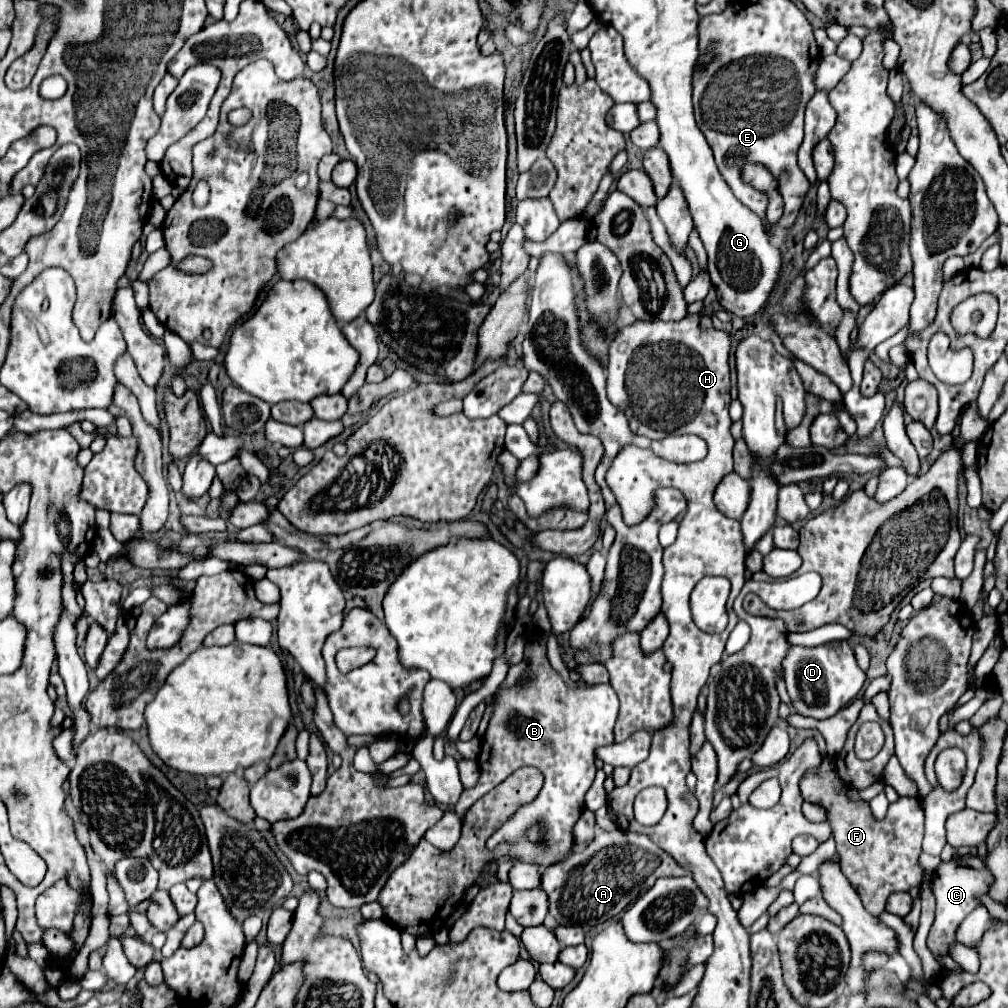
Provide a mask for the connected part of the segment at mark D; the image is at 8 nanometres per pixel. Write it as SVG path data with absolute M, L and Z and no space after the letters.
M832 642L816 648L794 646L794 650L790 650L790 658L786 658L786 688L794 710L802 716L818 720L834 716L856 698L864 682L866 674L858 668L848 642Z

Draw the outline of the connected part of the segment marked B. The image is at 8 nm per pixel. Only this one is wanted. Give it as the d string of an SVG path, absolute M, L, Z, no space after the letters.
M538 634L528 642L526 646L526 658L530 662L528 670L524 676L534 676L534 680L526 688L514 686L512 690L504 690L498 694L498 704L494 710L494 716L490 720L490 726L482 738L482 752L478 758L480 764L480 782L472 790L464 790L458 804L454 806L458 816L464 816L466 810L486 794L486 790L496 788L500 782L504 782L514 770L522 766L536 766L544 774L544 786L538 794L538 798L522 810L518 810L498 832L488 838L486 846L494 848L500 842L508 840L512 842L512 850L508 858L518 858L520 862L532 862L538 864L540 868L546 868L558 860L564 858L564 854L570 852L572 848L572 826L582 814L584 808L584 794L594 782L594 748L602 744L614 744L614 722L618 714L618 696L614 694L610 684L598 684L592 688L570 688L564 684L560 674L550 666L546 658L546 646L544 646L544 636Z

